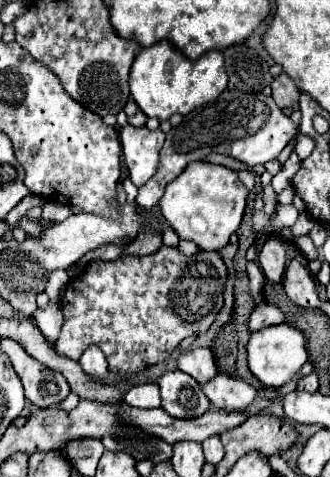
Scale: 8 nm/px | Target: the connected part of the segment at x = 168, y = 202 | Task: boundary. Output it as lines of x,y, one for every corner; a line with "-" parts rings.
200,161
186,167
176,181
166,187
166,193
160,199
160,211
180,239
194,241
204,251
218,251
228,245
230,235
234,235
240,227
246,197
248,189
242,185
236,171
224,165

